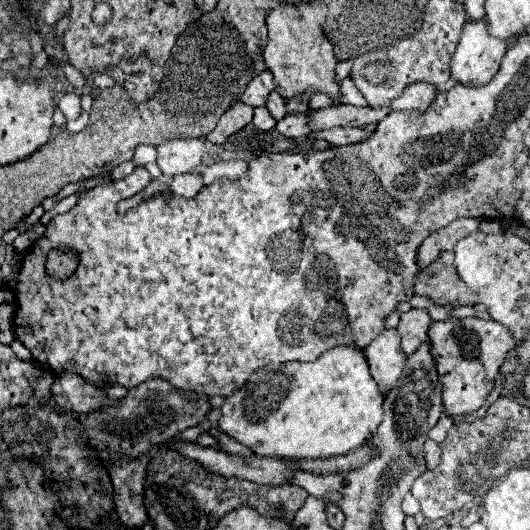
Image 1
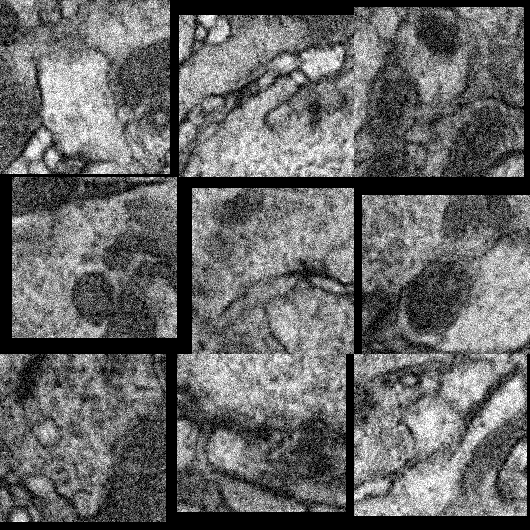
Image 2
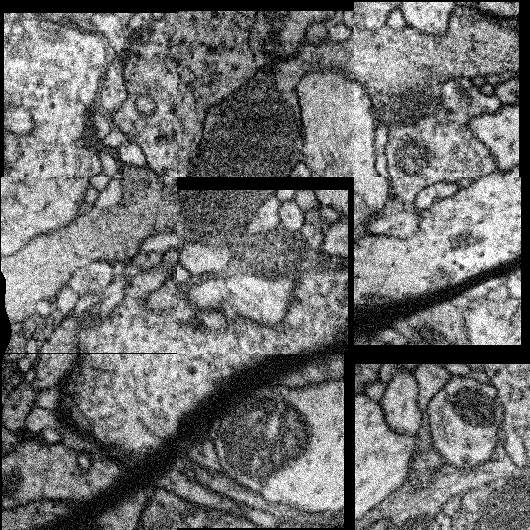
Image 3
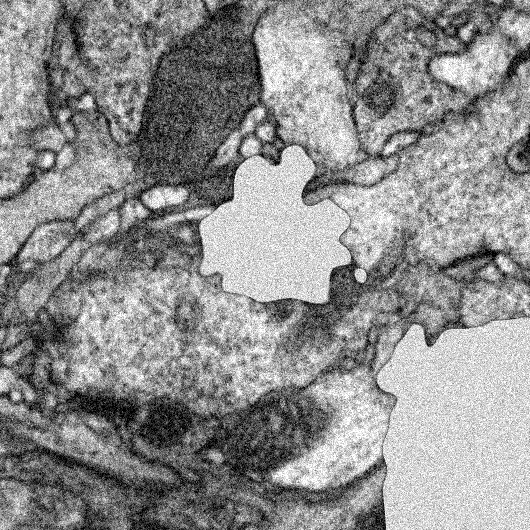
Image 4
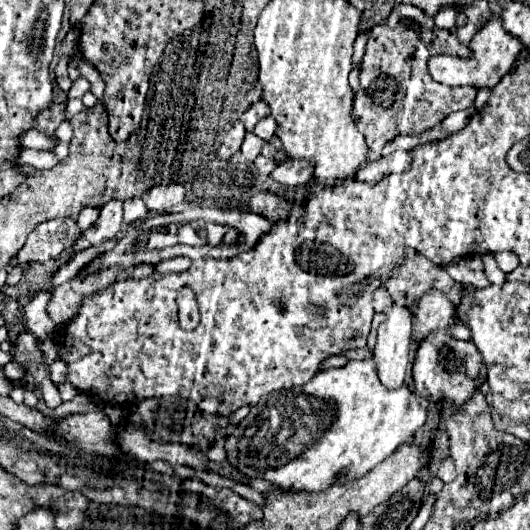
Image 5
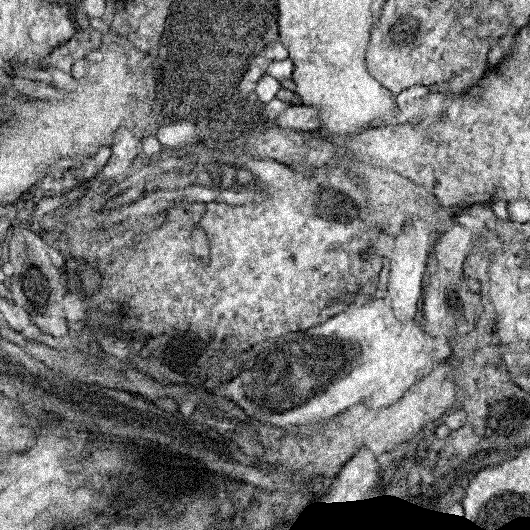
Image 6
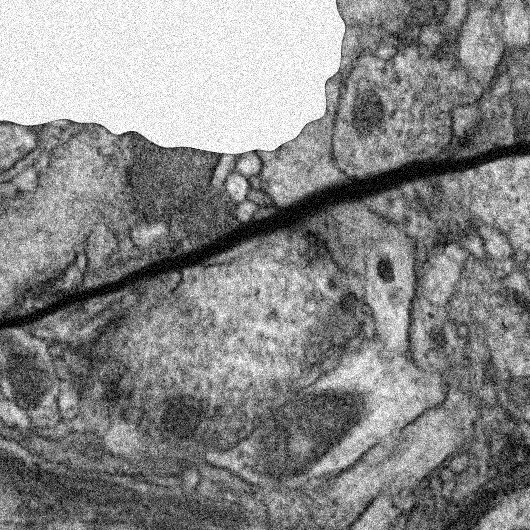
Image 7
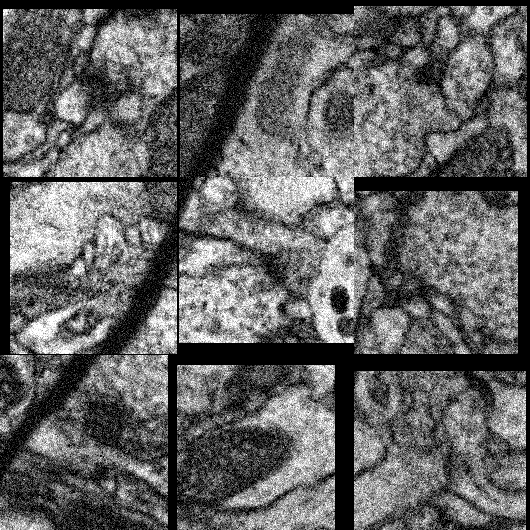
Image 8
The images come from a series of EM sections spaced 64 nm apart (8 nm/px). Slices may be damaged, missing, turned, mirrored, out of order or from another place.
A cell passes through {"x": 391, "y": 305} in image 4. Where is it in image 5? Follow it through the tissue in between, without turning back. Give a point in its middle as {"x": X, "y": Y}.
{"x": 382, "y": 301}

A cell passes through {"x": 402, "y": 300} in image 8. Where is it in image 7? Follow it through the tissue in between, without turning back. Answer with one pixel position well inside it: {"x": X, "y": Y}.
{"x": 473, "y": 244}

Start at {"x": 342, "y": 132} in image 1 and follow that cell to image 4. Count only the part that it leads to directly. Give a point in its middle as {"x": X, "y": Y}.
{"x": 371, "y": 171}

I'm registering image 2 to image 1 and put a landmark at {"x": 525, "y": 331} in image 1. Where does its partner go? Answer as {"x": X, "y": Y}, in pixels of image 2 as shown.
{"x": 496, "y": 26}

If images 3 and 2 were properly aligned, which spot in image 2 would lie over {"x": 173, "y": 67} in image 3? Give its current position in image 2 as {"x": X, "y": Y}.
{"x": 73, "y": 393}

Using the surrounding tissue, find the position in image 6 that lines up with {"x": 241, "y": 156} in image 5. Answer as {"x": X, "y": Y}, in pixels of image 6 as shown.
{"x": 257, "y": 99}

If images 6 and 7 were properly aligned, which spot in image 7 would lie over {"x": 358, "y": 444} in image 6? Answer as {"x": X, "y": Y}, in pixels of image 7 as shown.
{"x": 364, "y": 501}

